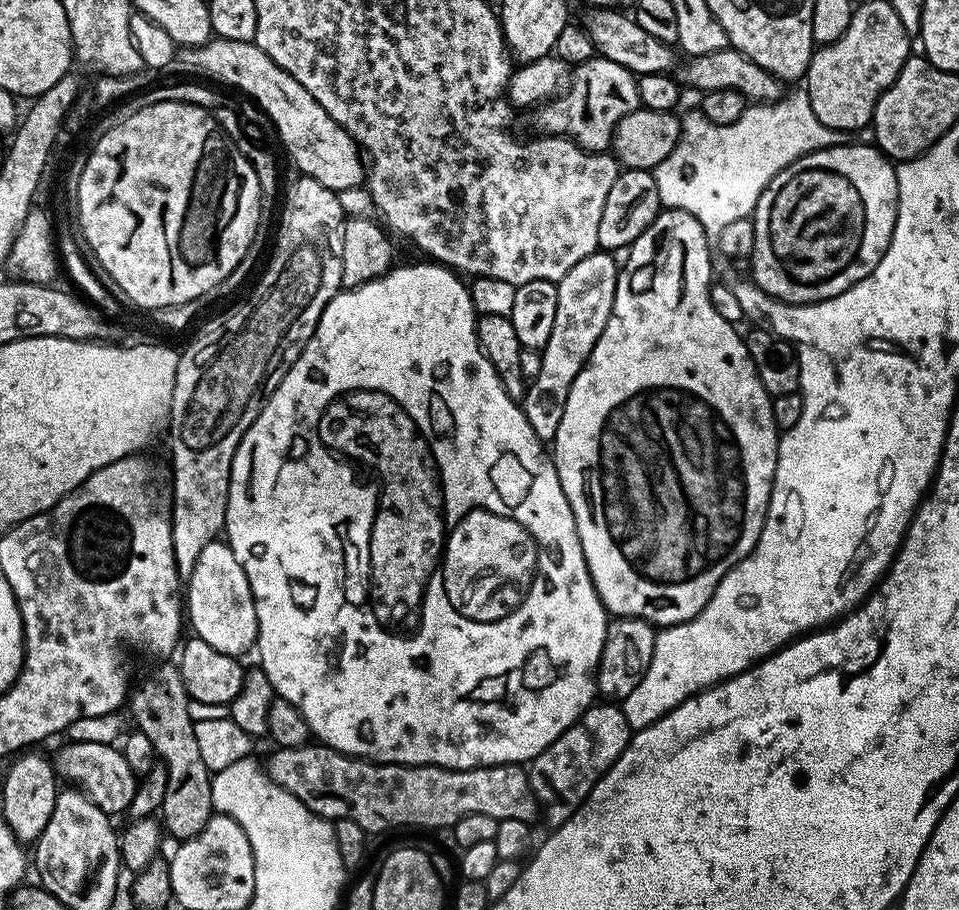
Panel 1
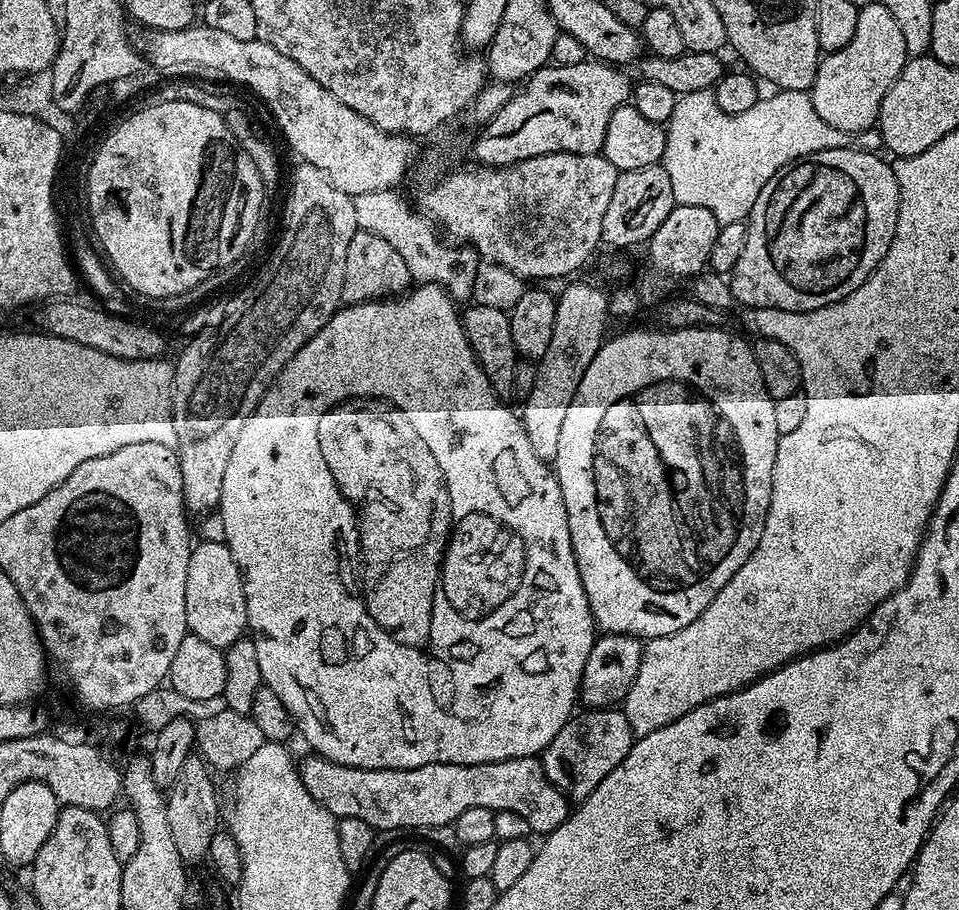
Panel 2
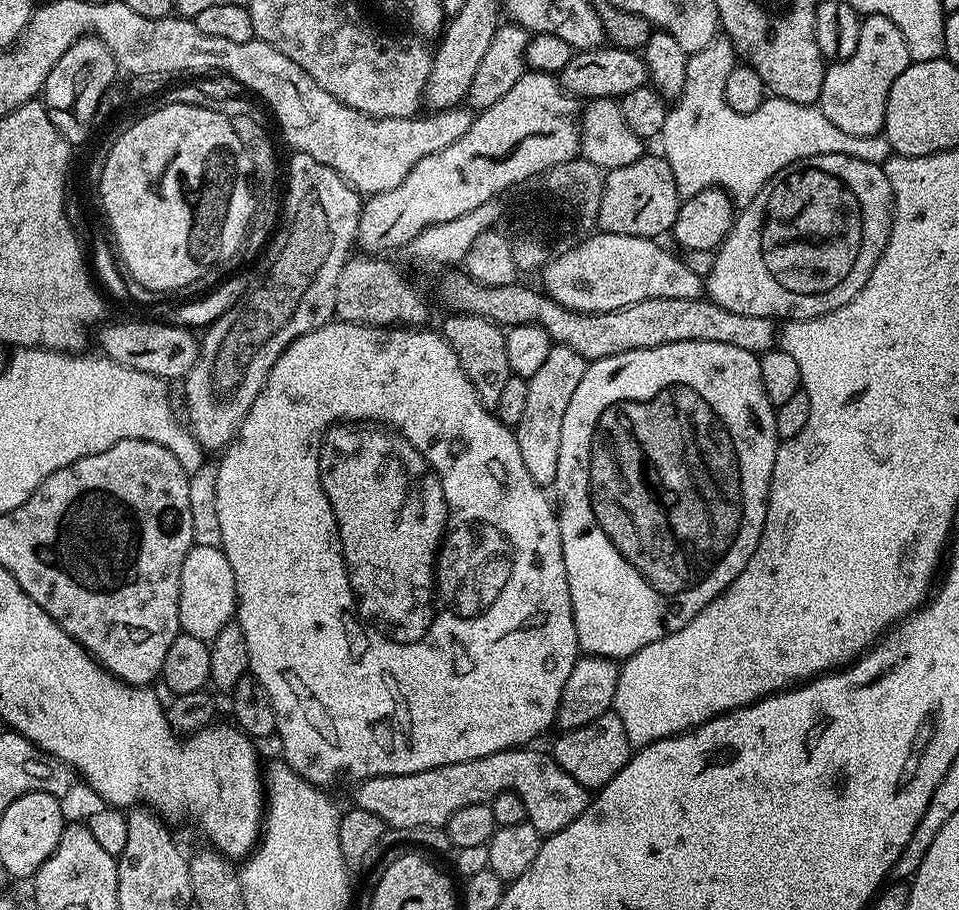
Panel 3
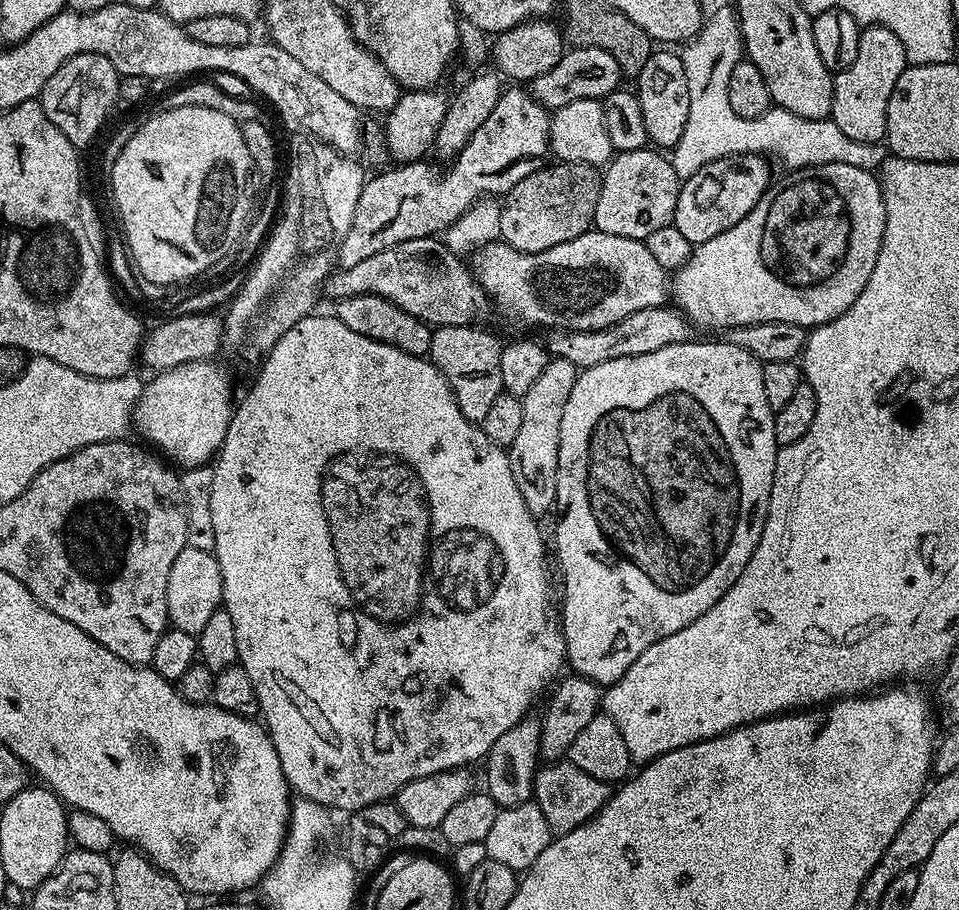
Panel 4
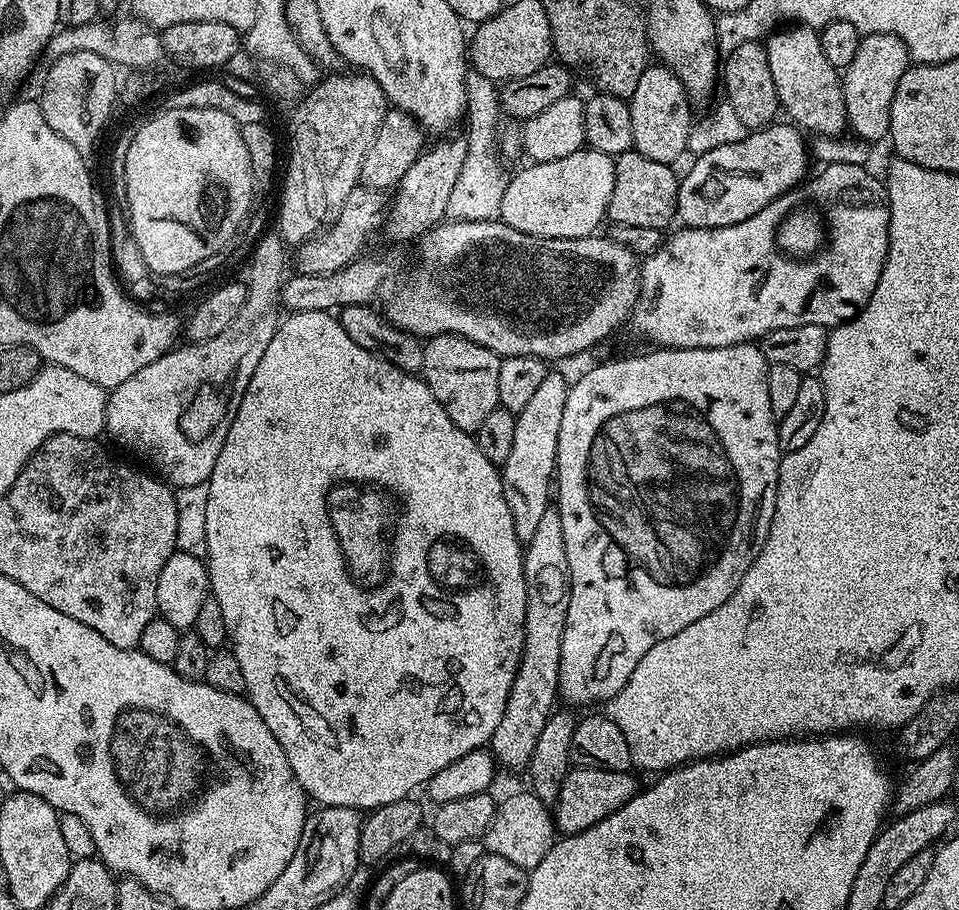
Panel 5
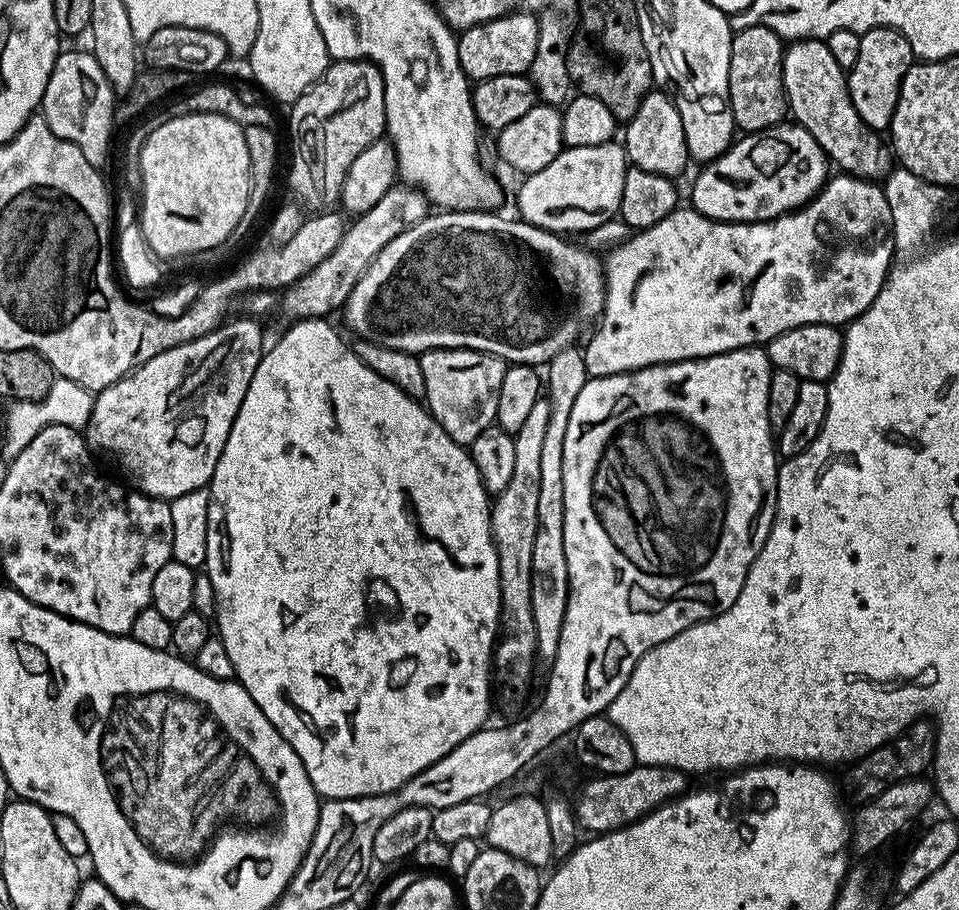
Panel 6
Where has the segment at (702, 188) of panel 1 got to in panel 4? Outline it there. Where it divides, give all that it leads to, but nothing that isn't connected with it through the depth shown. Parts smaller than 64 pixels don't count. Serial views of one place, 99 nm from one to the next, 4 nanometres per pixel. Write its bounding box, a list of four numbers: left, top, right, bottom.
[670,6,830,178]

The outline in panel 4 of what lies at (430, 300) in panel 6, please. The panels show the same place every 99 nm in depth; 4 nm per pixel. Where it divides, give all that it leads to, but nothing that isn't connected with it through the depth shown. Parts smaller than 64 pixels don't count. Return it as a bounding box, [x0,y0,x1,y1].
[470,230,670,332]

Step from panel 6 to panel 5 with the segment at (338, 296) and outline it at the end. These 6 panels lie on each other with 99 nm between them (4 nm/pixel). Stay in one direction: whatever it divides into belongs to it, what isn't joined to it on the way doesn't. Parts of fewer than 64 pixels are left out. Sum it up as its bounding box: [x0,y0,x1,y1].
[386,135,467,240]

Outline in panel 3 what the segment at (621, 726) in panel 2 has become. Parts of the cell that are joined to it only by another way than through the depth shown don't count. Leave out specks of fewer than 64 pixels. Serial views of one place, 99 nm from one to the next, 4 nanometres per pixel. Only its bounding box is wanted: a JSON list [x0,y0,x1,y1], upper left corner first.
[550,710,634,790]

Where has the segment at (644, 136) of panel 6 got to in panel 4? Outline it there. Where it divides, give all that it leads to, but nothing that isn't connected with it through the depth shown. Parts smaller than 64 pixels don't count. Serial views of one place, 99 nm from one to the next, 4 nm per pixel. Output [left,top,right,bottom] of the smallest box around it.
[634,50,690,150]

